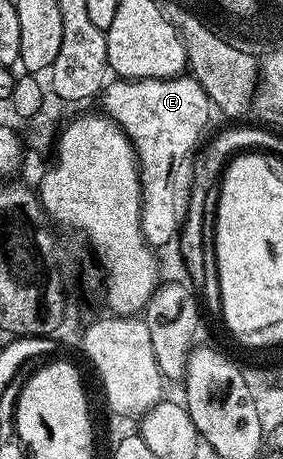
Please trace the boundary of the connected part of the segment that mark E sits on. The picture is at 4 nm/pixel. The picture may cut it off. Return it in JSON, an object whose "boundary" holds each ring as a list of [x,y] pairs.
{"boundary":[[[180,75],[165,79],[112,80],[101,94],[102,101],[102,112],[123,128],[123,133],[131,140],[131,145],[135,149],[135,158],[139,161],[139,185],[143,189],[141,207],[143,238],[152,247],[167,245],[170,241],[172,244],[181,228],[181,205],[180,202],[179,205],[175,202],[175,176],[178,175],[179,168],[186,163],[187,156],[191,152],[194,154],[200,144],[199,136],[202,135],[211,113],[213,114],[211,100],[205,95],[196,77]]]}

